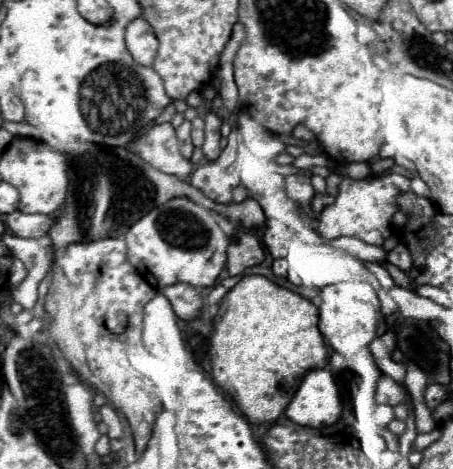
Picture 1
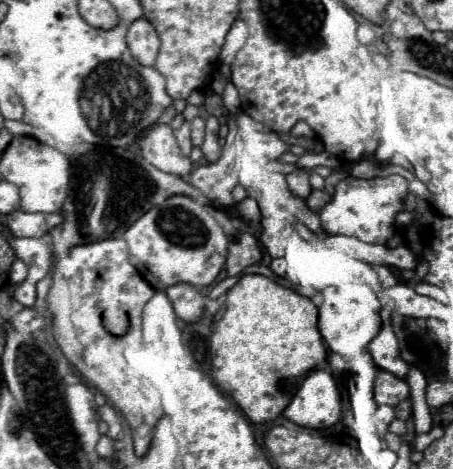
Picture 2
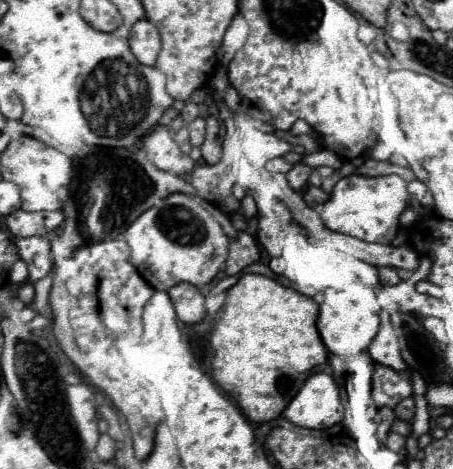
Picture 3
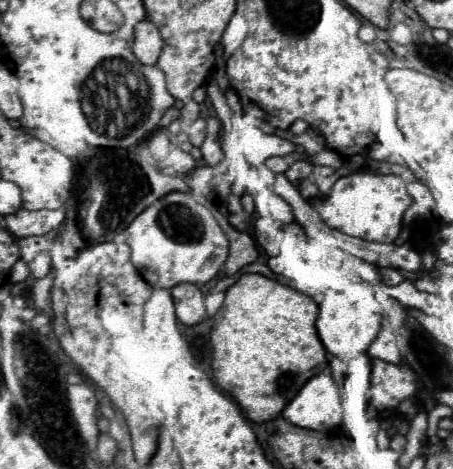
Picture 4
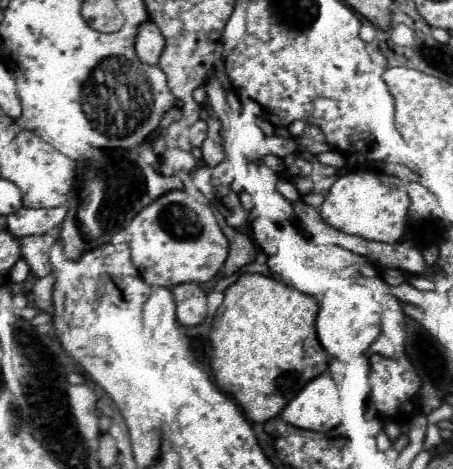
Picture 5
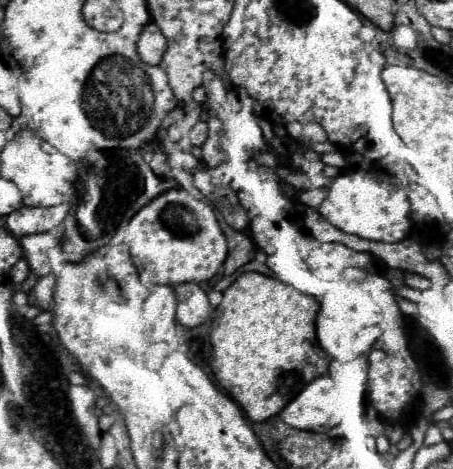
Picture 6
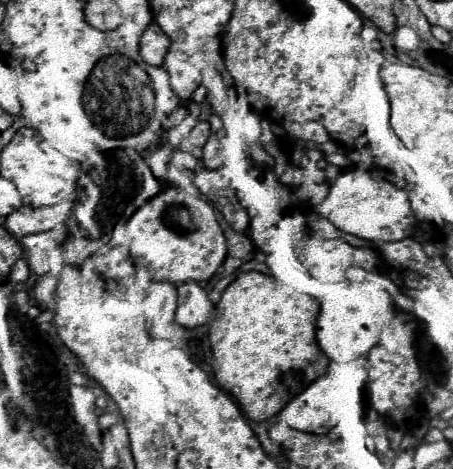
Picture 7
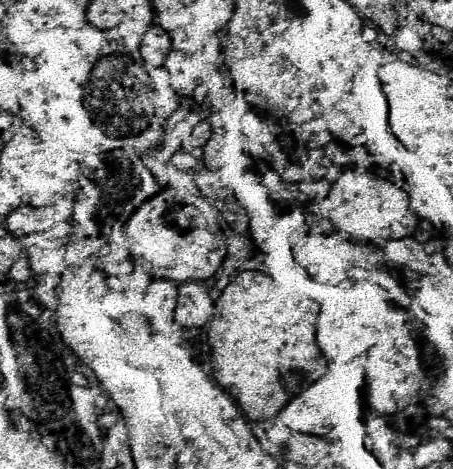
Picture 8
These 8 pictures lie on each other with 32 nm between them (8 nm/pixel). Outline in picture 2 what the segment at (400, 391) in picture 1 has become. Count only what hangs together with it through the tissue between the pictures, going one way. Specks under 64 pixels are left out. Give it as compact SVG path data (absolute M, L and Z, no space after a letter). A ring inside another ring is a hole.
M380 370L376 384L374 384L374 400L378 404L388 404L388 406L396 406L402 400L406 400L410 396L408 384L406 380L394 378L392 374Z

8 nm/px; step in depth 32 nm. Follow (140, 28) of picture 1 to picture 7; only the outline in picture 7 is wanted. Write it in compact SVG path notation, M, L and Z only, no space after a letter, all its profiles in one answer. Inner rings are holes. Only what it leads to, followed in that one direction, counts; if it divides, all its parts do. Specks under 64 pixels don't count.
M150 22L148 28L144 28L138 46L142 60L148 64L160 64L166 48L168 48L168 38L160 32L160 28L154 22Z

